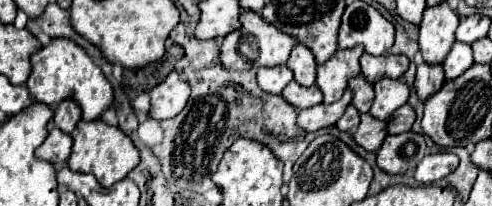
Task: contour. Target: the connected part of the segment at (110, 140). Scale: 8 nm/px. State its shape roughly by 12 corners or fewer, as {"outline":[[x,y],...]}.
{"outline":[[81,120],[71,170],[105,188],[139,164],[139,150],[117,126]]}

